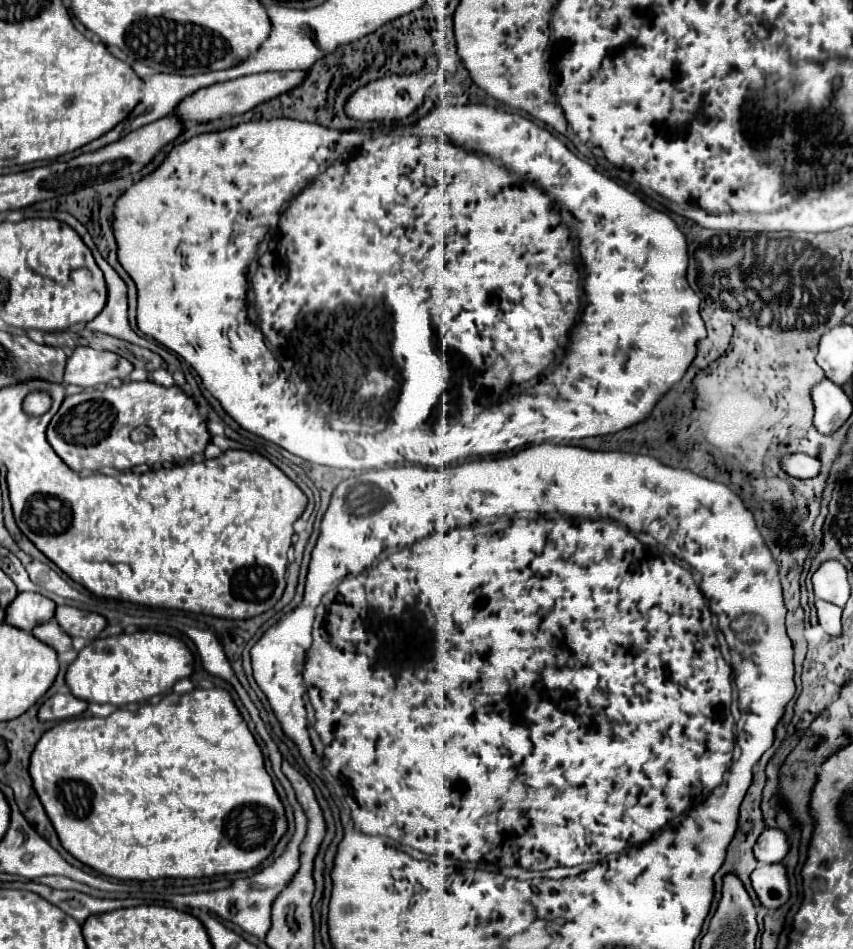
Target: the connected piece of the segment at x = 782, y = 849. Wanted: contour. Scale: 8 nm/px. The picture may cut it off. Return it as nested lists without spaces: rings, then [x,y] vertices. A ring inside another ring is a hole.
[[[765,829],[753,847],[753,855],[759,863],[781,863],[789,851],[787,835],[779,829]]]

